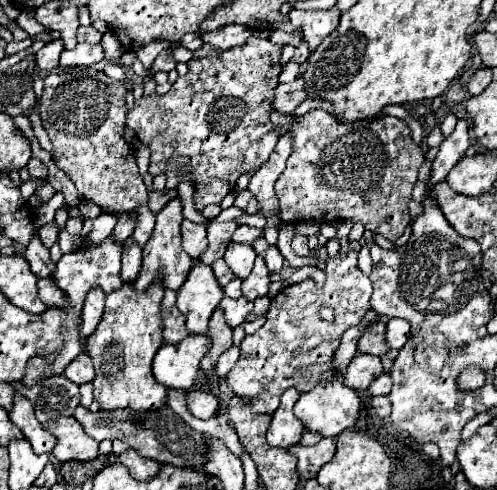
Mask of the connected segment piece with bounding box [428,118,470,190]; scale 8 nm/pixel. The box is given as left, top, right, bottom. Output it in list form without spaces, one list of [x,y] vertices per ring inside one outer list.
[[[460,118],[454,132],[448,138],[444,138],[444,142],[440,144],[440,152],[438,152],[438,156],[434,160],[434,166],[432,166],[432,176],[430,176],[430,182],[428,182],[428,190],[436,182],[442,182],[448,176],[448,172],[464,156],[468,146],[470,146],[468,122],[464,118]]]

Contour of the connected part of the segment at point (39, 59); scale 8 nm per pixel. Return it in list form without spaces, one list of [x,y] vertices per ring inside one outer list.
[[[52,40],[52,42],[48,42],[42,50],[36,52],[36,68],[42,70],[42,72],[48,72],[48,70],[56,68],[62,50],[64,50],[64,46],[62,46],[60,40]]]

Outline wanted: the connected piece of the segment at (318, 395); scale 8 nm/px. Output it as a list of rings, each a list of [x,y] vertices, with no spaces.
[[[336,374],[332,380],[324,380],[324,384],[316,384],[312,392],[300,394],[298,402],[294,404],[294,414],[306,424],[308,430],[320,432],[322,436],[338,436],[340,432],[354,426],[360,410],[360,398],[352,388],[346,388],[342,376]]]

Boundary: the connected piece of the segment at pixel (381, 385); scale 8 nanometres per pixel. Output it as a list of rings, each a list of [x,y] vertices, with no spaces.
[[[382,374],[382,376],[378,376],[378,378],[368,386],[368,392],[370,392],[372,396],[386,396],[386,394],[390,392],[390,388],[392,388],[390,376],[388,376],[388,374]]]

